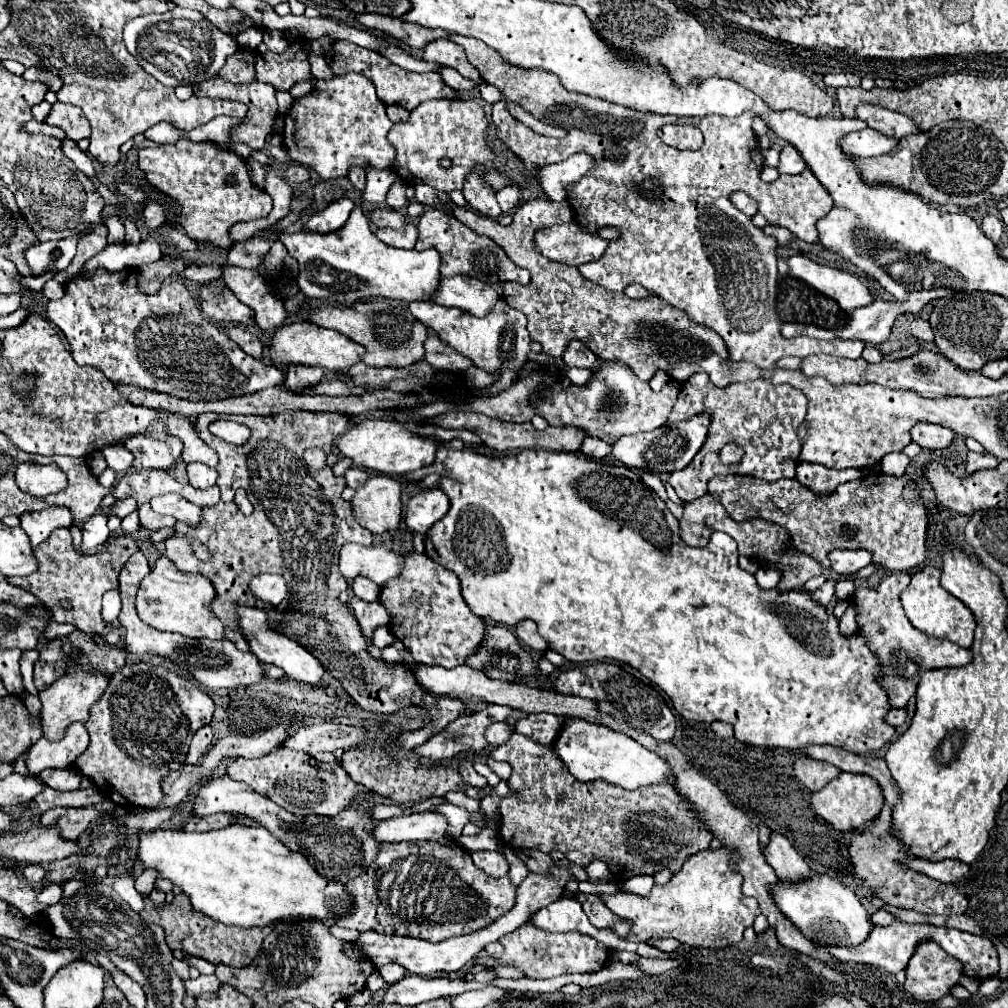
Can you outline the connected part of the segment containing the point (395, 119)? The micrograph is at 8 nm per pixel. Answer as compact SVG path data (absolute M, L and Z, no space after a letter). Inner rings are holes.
M388 105L386 113L392 123L402 123L402 121L408 121L408 117L410 117L410 113L406 109L402 109L400 105Z

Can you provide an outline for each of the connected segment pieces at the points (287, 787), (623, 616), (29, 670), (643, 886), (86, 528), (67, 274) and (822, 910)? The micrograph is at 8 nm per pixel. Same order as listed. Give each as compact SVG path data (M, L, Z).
M282 745L278 749L272 749L266 757L227 759L224 763L224 771L234 781L248 783L254 791L272 799L276 805L280 805L282 809L294 815L304 815L304 809L308 809L314 815L332 817L332 815L338 815L342 809L346 809L352 801L364 799L370 793L368 787L354 783L350 779L341 761L332 764L320 763L306 753L298 753Z
M438 447L436 461L422 471L414 471L406 475L408 479L422 479L430 473L438 473L442 491L450 497L450 511L444 519L432 525L432 529L426 533L426 555L444 565L446 569L452 569L462 585L462 595L472 609L474 615L482 619L494 619L498 623L514 627L522 619L534 619L538 625L538 633L548 643L550 651L556 651L564 655L572 663L584 663L584 661L602 661L602 659L614 659L620 663L626 663L634 669L638 669L644 677L648 677L652 683L656 683L670 699L674 709L684 717L692 721L712 723L712 721L726 721L734 727L736 739L756 745L756 747L782 747L782 749L794 749L802 745L834 745L842 747L844 751L866 755L872 751L878 751L886 745L886 741L892 741L896 729L886 723L886 713L890 711L890 699L888 691L878 681L878 671L882 669L882 663L878 655L868 647L866 637L860 633L852 633L850 637L842 635L838 629L838 619L848 608L848 602L839 600L834 608L833 614L826 613L826 609L812 599L812 591L816 591L826 577L818 575L804 583L806 591L778 591L778 589L760 589L754 575L746 573L738 567L738 549L736 541L732 541L726 533L712 533L710 543L706 547L694 549L688 547L682 539L678 539L678 521L672 517L672 513L666 509L664 501L642 483L640 475L636 475L634 469L628 469L624 465L604 465L590 459L580 459L570 453L554 453L544 449L528 449L518 455L510 457L484 457L474 453L472 449L446 449Z
M25 650L20 661L24 688L29 694L33 695L38 695L38 690L33 683L33 669L38 657L39 652L37 650Z
M636 875L636 877L630 877L630 881L624 881L624 891L646 895L646 893L650 893L652 885L654 885L652 875Z
M98 513L98 515L92 515L84 525L82 525L82 533L84 533L84 539L82 539L82 547L84 549L94 549L96 545L104 543L108 537L110 537L110 529L106 525L108 517L104 513Z
M92 225L92 233L82 237L82 241L78 243L78 253L76 253L74 261L70 263L70 269L58 273L56 281L66 283L66 281L70 281L70 277L76 277L80 273L82 265L106 247L106 233L108 233L108 229L104 225Z
M814 875L801 881L778 881L770 887L772 899L776 907L808 937L812 943L822 945L858 945L862 943L868 933L872 921L866 915L866 909L862 907L860 899L854 895L852 889L844 887L838 879L832 879L828 875Z

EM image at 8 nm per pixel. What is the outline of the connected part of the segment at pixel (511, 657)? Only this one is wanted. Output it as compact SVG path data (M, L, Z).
M488 627L484 641L466 665L490 673L502 681L520 681L522 677L534 675L534 659L522 649L516 635L508 627Z

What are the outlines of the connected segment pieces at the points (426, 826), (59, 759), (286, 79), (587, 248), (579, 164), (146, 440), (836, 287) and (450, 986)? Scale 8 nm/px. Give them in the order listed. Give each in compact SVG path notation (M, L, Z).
M434 811L412 813L402 817L390 817L378 821L372 829L372 837L378 843L398 843L398 841L420 841L420 839L440 839L446 833L446 817Z
M84 723L70 725L70 729L66 731L66 737L56 743L50 743L48 739L40 737L30 747L30 753L26 759L28 771L38 775L42 769L50 769L50 767L68 769L86 751L86 747L88 747L88 731Z
M290 41L284 53L260 55L256 61L256 77L282 91L290 91L296 81L310 79L310 63L304 49L304 41Z
M562 223L538 229L534 241L538 251L552 261L574 267L600 259L608 247L608 241L600 239L598 235L584 233L578 223Z
M578 153L566 161L542 167L540 169L540 185L550 199L564 201L566 185L582 179L582 175L592 169L594 169L594 159L586 153Z
M164 431L128 437L124 445L134 455L134 469L169 468L182 453L182 441Z
M792 255L788 259L788 267L790 277L804 281L812 289L834 299L844 311L852 311L856 307L864 307L874 301L866 285L846 271L818 265L800 255Z
M406 975L398 983L390 985L384 993L384 1003L400 1003L400 1005L418 1005L442 995L460 995L470 989L480 989L482 985L478 981L466 981L466 979L448 979L448 977L418 977L418 975Z

